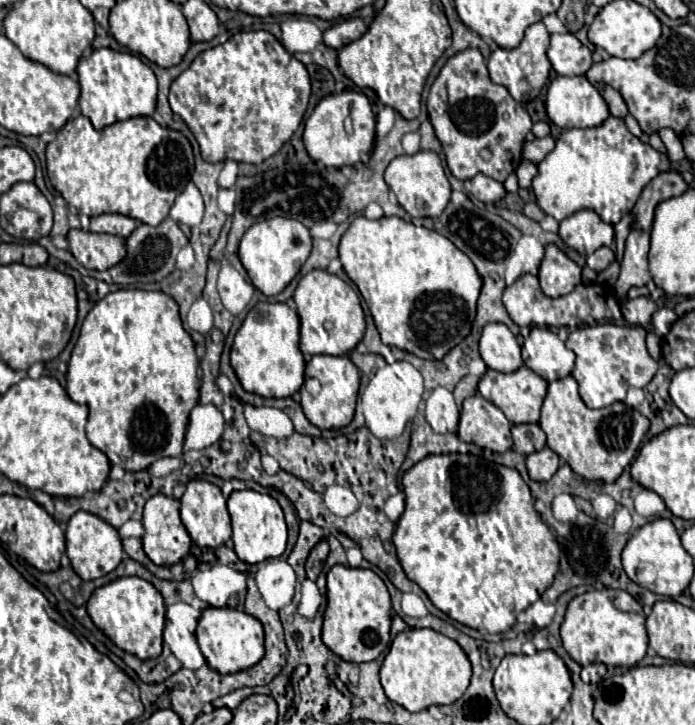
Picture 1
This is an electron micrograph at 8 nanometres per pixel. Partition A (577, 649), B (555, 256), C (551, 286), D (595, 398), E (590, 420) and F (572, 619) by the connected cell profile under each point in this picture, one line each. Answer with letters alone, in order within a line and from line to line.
A F
B C
D
E

